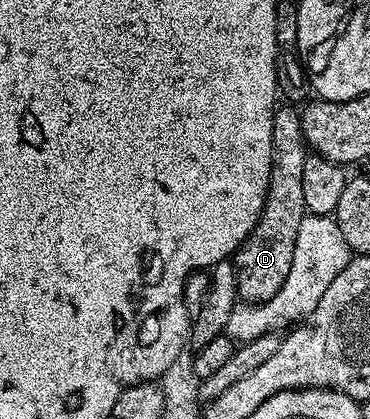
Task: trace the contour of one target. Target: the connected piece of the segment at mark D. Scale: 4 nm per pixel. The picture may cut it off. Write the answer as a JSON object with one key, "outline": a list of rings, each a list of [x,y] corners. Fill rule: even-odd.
{"outline":[[[275,107],[272,118],[272,166],[270,167],[270,181],[268,194],[258,216],[254,231],[239,248],[234,251],[232,263],[236,274],[238,287],[238,300],[248,304],[263,304],[284,286],[284,278],[288,278],[288,270],[292,270],[292,258],[296,246],[296,234],[300,230],[300,222],[306,217],[307,210],[304,206],[304,162],[308,155],[308,145],[302,137],[300,112],[297,107]]]}

